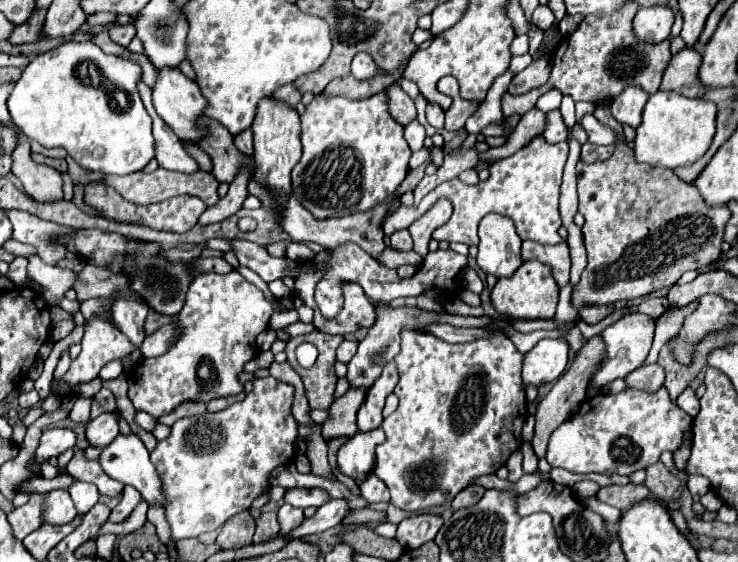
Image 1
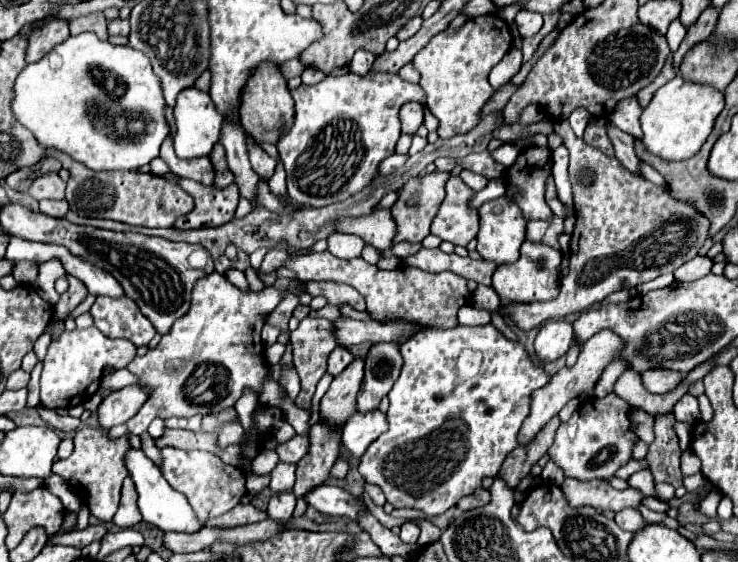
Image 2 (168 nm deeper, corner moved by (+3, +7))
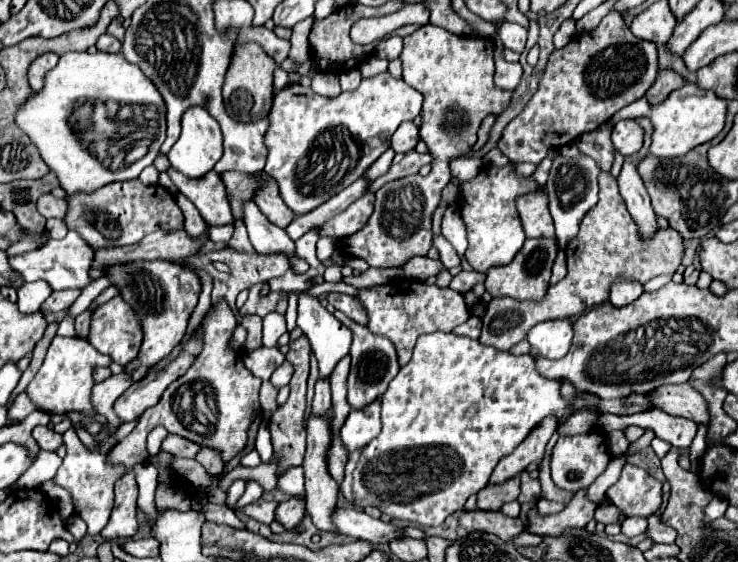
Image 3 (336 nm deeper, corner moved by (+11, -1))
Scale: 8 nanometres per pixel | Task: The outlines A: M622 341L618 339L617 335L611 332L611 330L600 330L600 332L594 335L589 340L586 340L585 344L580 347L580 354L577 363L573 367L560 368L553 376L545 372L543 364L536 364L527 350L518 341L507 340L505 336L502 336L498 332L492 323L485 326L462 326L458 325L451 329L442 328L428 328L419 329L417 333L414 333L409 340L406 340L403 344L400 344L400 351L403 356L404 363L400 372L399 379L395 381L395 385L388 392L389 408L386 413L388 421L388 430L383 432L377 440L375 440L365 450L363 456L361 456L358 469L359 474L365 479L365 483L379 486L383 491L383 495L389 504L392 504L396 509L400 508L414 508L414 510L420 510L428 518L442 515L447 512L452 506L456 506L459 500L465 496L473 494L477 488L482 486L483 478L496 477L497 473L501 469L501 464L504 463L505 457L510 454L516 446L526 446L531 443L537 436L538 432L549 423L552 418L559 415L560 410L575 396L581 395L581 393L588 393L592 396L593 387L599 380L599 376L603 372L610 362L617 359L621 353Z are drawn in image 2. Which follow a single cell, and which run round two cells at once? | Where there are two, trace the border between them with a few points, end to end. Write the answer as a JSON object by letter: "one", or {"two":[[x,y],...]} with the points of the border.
{"A":{"two":[[552,376],[549,381],[531,395],[529,413],[522,422],[517,434],[518,444]]}}

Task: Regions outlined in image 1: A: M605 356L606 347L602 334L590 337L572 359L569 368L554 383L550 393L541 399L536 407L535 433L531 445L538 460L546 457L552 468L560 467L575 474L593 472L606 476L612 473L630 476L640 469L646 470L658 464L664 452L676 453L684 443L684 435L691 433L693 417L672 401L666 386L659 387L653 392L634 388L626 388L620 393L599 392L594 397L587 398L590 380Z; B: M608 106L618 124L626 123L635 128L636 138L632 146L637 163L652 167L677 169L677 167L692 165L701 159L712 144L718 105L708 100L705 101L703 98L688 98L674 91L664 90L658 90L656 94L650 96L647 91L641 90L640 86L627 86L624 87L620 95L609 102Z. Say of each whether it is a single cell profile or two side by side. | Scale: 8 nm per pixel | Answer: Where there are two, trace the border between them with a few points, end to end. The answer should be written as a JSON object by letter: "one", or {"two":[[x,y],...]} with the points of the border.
{"A":{"two":[[587,398],[575,413],[562,422],[549,435],[545,456]]},"B":{"two":[[651,96],[641,111],[639,124],[634,127]]}}

